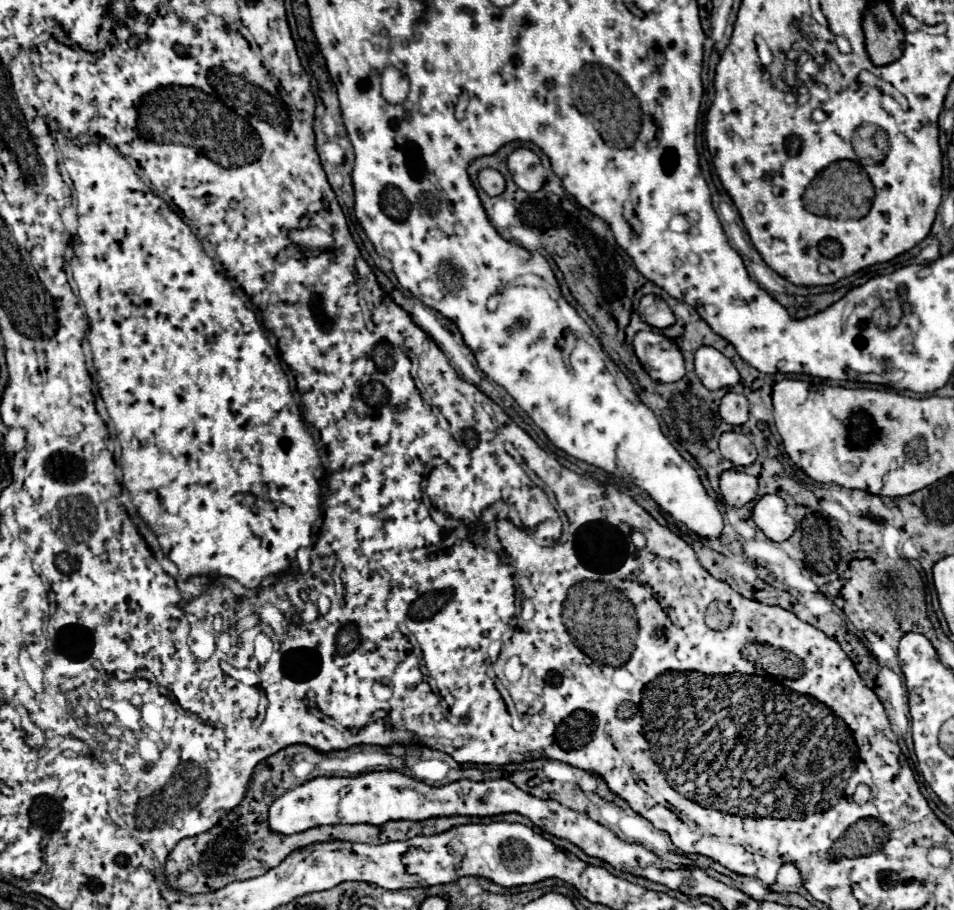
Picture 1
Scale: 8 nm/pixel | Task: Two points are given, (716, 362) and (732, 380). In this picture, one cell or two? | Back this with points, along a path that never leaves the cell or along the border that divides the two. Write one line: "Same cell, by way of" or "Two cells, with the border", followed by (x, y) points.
Same cell, by way of (722, 372)

